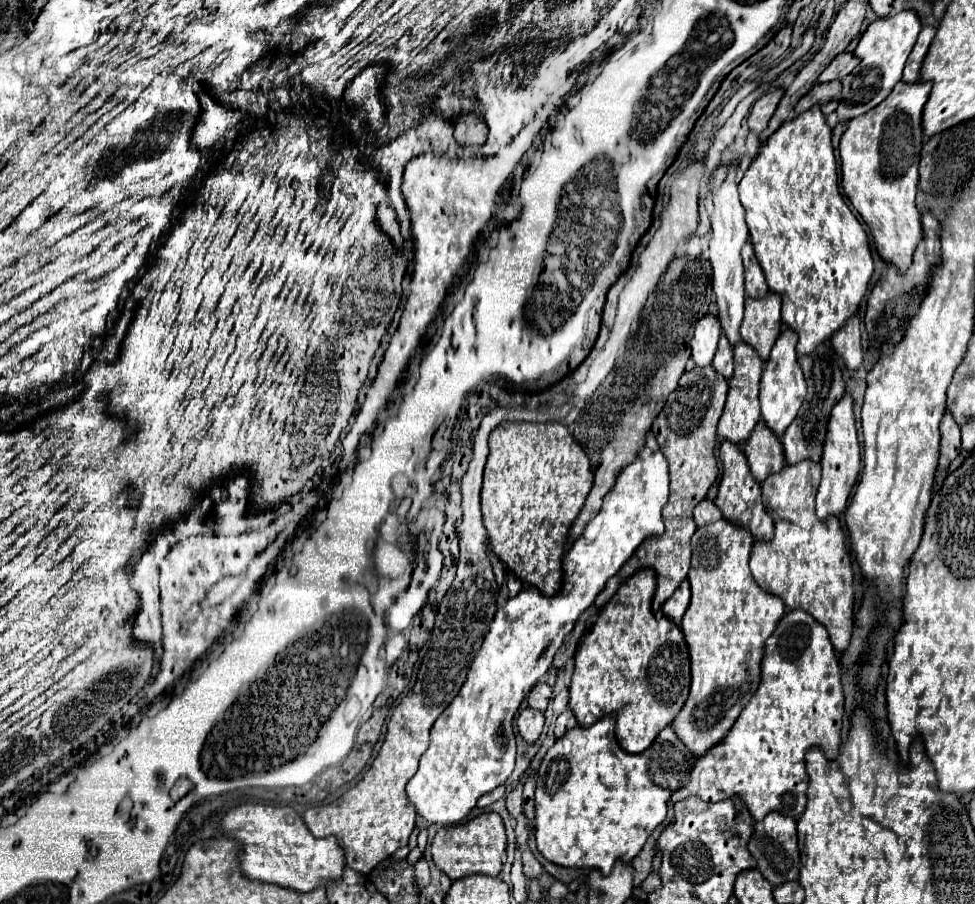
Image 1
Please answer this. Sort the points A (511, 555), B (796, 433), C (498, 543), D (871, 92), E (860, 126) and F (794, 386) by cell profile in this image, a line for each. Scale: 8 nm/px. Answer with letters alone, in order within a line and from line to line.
A C
B
D
E
F

